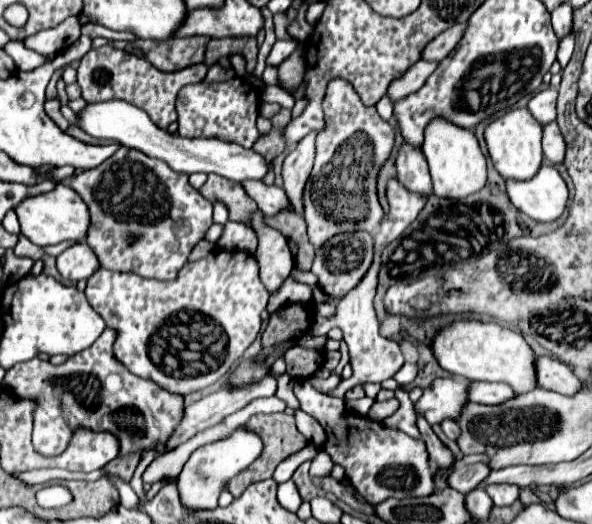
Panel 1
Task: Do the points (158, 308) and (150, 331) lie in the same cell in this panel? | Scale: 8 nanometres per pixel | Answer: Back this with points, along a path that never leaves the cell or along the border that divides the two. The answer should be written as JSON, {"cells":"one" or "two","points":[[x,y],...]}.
{"cells":"one","points":[[156,320]]}

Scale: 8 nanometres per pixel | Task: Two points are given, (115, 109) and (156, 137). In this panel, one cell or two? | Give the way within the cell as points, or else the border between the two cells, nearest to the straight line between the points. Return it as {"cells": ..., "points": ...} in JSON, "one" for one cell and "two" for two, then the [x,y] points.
{"cells":"one","points":[[136,121]]}

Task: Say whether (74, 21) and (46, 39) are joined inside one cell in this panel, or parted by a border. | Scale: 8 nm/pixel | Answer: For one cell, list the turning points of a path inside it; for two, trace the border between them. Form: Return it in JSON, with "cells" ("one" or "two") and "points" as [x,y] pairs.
{"cells":"one","points":[[61,31]]}

